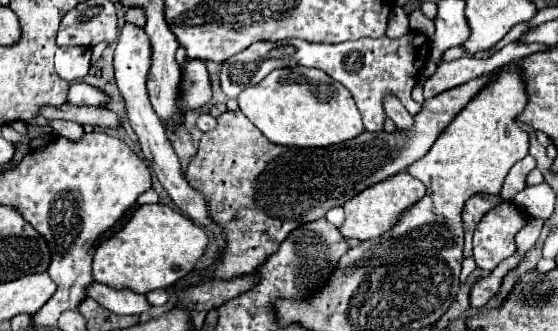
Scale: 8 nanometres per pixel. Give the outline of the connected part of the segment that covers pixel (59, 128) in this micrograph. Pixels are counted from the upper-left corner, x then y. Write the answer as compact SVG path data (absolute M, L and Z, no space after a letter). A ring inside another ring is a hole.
M52 120L50 126L54 128L56 134L68 138L68 140L80 140L84 130L80 124L74 124L74 122L66 122L66 120Z

